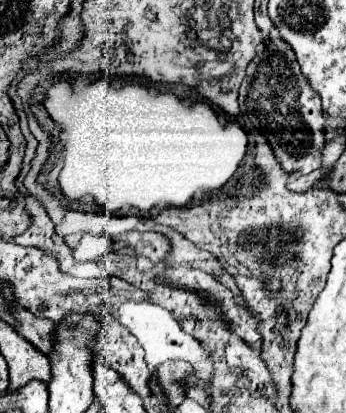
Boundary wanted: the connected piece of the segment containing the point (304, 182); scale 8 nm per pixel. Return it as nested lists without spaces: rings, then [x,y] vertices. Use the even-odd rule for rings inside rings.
[[[316,169],[316,171],[314,171],[314,173],[310,173],[310,175],[300,175],[298,179],[290,181],[290,183],[288,183],[288,187],[290,187],[290,189],[294,189],[294,191],[300,191],[300,189],[302,189],[302,191],[306,191],[308,187],[312,187],[312,183],[314,183],[320,175],[322,175],[322,171],[320,171],[320,169]]]

